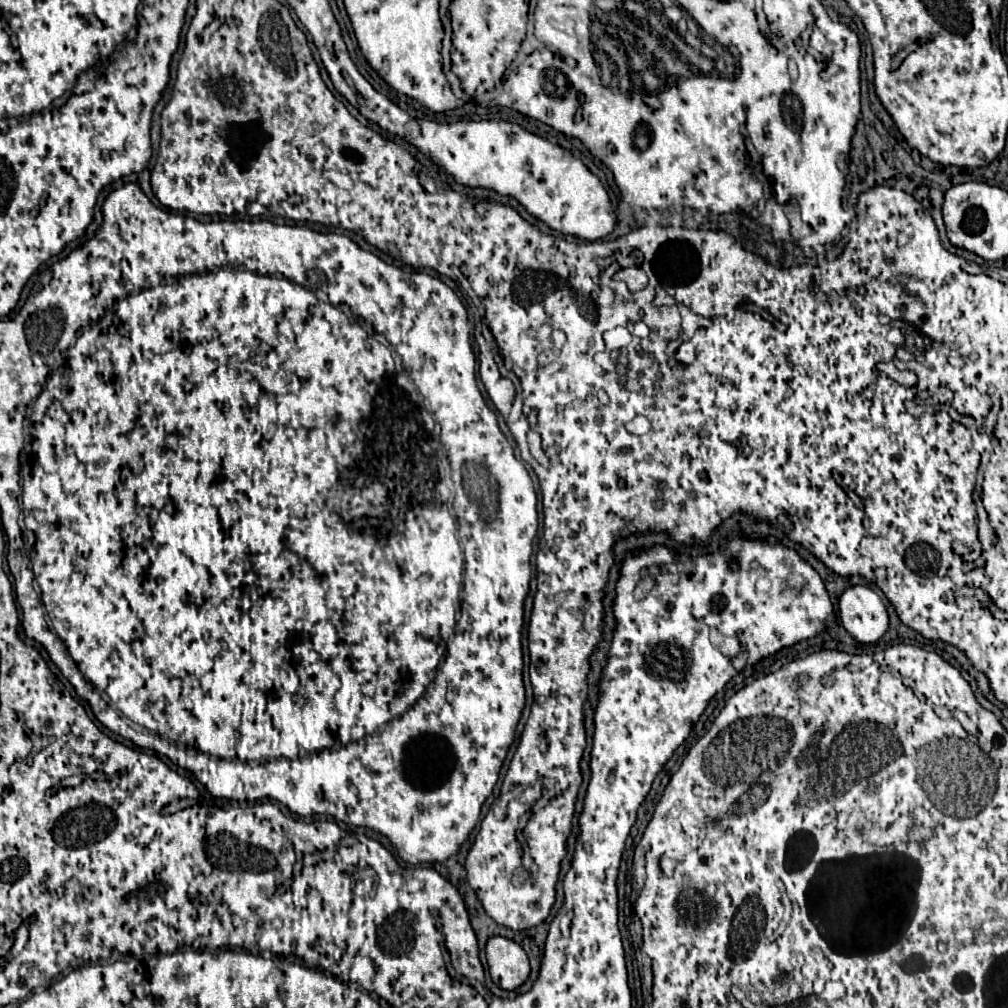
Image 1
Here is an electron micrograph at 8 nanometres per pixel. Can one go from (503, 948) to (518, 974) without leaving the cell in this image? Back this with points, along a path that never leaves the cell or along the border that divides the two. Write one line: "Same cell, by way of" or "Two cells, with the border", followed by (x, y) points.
Same cell, by way of (509, 962)

